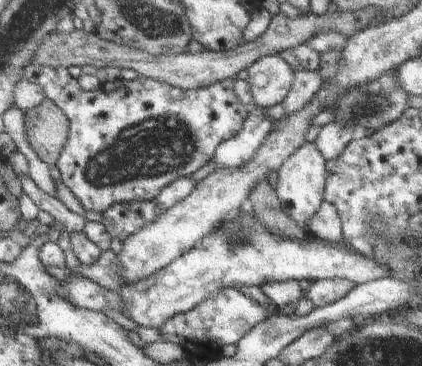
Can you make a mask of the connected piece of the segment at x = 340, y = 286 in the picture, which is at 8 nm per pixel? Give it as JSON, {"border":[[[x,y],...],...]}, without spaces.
{"border":[[[342,278],[314,280],[305,285],[304,297],[315,309],[323,308],[345,298],[356,285],[356,282]]]}

